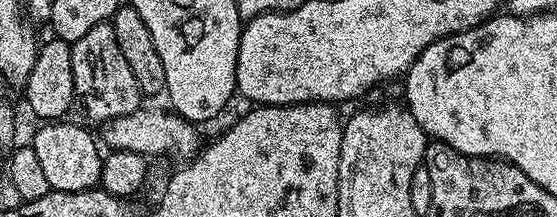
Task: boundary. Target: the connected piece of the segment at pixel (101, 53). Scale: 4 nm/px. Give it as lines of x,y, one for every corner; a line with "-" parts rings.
109,21
91,27
83,39
72,42
71,75
75,79
76,104
79,109
81,105
82,111
93,121
114,121
142,108
143,94
139,82
131,72
127,59
123,59
123,51
119,51
119,43

